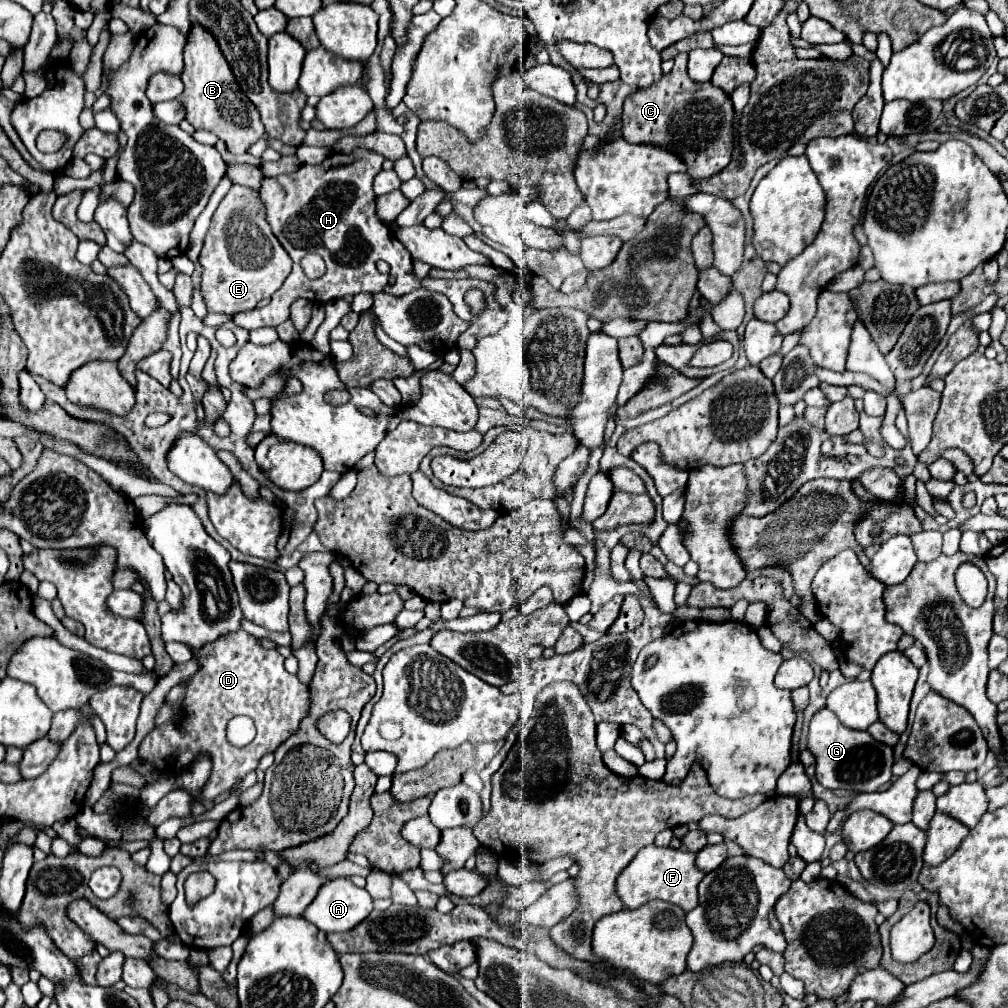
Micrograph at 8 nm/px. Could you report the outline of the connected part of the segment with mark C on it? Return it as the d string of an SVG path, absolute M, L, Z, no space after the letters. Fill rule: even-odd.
M678 54L674 58L674 68L666 74L660 82L652 84L646 90L636 90L624 100L624 114L622 114L622 136L632 144L658 144L666 150L682 156L688 164L688 174L692 180L704 180L714 176L716 172L724 170L732 160L732 116L734 108L730 98L724 90L716 88L714 84L696 84L690 80L686 72L688 54Z

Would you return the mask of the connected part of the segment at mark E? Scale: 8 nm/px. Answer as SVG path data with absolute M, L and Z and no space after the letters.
M234 184L214 212L202 252L200 292L208 312L236 316L254 310L262 298L270 298L288 278L292 268L290 256L284 252L270 224L266 222L264 204L256 190Z

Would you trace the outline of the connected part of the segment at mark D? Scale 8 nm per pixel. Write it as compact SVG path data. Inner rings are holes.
M244 630L200 648L194 656L202 668L184 684L174 686L166 696L168 702L186 712L186 720L152 730L142 740L138 756L156 770L166 770L184 768L200 752L208 752L214 766L208 784L202 788L202 798L214 800L222 792L232 790L248 772L256 770L264 754L274 752L284 740L296 734L296 728L310 710L310 692L298 676L284 670L284 658L276 650L262 648L258 640ZM238 714L250 716L258 730L256 738L244 748L236 748L226 740L226 724Z

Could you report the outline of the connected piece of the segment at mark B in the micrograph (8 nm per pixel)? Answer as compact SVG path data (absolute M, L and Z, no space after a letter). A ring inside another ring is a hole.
M192 24L188 34L188 44L184 48L184 72L182 72L184 92L178 96L178 102L186 108L186 120L196 130L208 130L226 142L230 154L246 152L254 142L264 136L264 126L256 106L242 94L238 88L230 64L220 54L216 38L200 24Z

